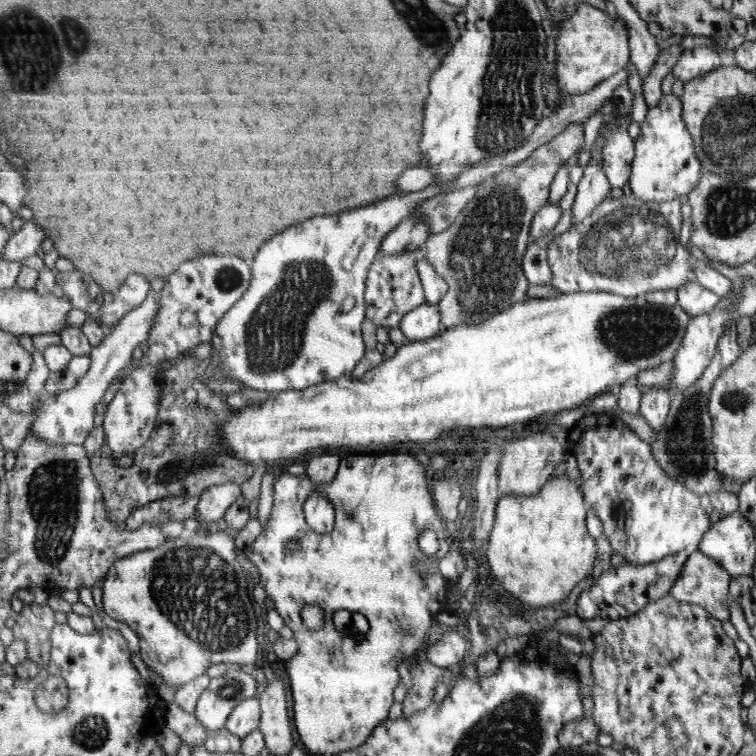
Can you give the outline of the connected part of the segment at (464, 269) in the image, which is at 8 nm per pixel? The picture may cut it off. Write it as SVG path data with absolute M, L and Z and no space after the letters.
M583 122L570 124L561 134L558 134L548 144L541 146L536 152L521 164L506 168L498 175L487 179L479 186L474 199L467 209L455 220L448 230L431 235L425 242L426 258L436 271L444 276L449 284L449 291L440 302L443 329L459 325L481 324L493 315L499 314L517 302L525 301L529 280L523 268L525 253L528 251L532 238L531 228L537 213L549 202L553 182L583 144Z

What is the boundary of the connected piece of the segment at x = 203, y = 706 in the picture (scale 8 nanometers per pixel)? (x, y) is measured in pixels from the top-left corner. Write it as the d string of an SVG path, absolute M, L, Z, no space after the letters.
M250 667L230 668L221 677L213 678L197 704L196 715L211 733L225 729L229 715L245 700L257 696L257 680Z

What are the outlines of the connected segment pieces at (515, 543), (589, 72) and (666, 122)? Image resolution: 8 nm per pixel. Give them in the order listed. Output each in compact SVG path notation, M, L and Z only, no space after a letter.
M563 474L552 476L535 496L502 495L485 557L499 587L528 606L547 610L553 604L560 604L574 588L592 576L597 552L597 540L588 529L588 504L584 493L571 477Z
M581 4L575 14L564 20L557 30L556 79L560 93L582 95L592 91L600 82L627 69L632 60L630 30L617 10Z
M673 93L664 94L655 107L648 109L644 121L639 123L633 174L629 181L631 194L643 202L664 203L679 199L680 196L689 195L699 181L702 168L680 112L680 99Z

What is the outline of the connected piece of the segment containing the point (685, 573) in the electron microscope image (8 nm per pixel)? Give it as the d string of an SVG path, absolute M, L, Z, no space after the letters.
M692 550L685 559L677 578L672 582L668 594L675 600L699 605L704 608L713 618L729 621L727 606L727 592L731 583L731 577L724 568L716 563L711 557L704 555L701 551Z

